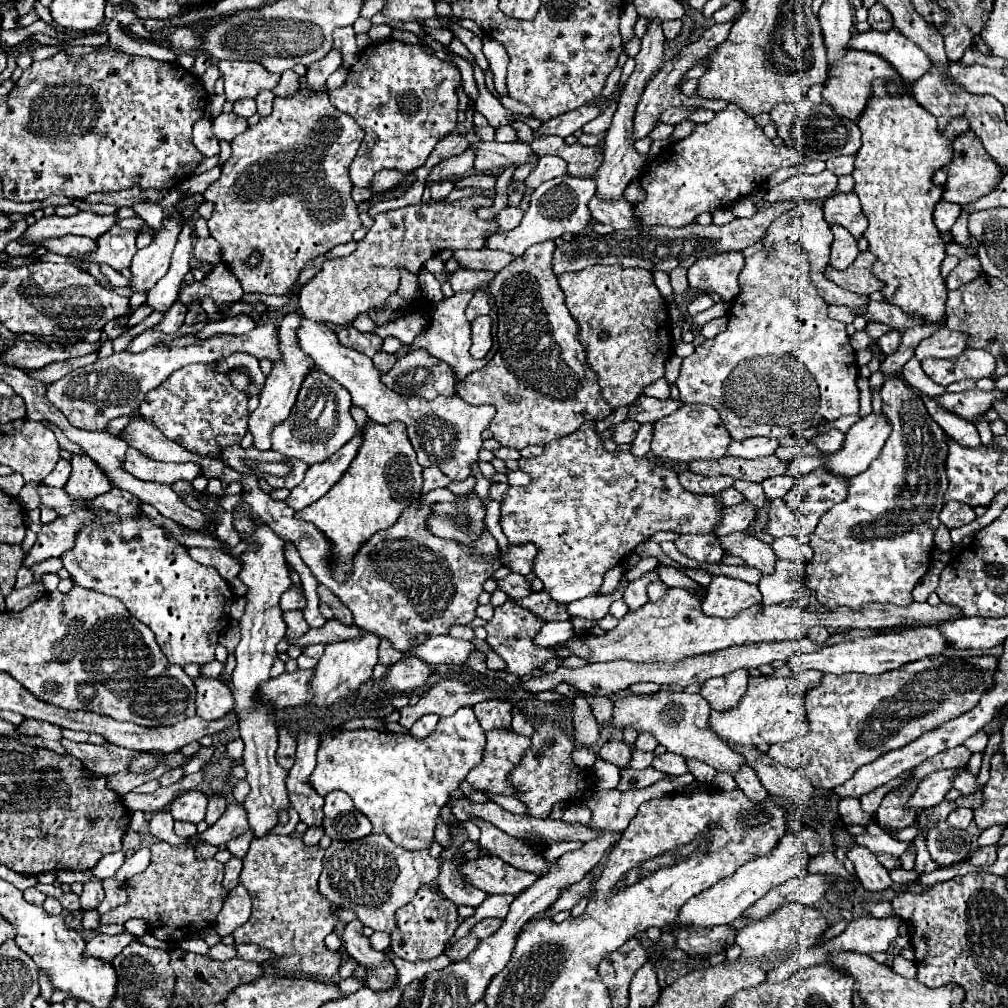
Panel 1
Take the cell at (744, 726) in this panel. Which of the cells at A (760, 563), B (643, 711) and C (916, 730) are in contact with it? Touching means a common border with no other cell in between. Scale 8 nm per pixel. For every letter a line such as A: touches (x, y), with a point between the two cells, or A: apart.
A: apart
B: touches (715, 731)
C: touches (807, 724)

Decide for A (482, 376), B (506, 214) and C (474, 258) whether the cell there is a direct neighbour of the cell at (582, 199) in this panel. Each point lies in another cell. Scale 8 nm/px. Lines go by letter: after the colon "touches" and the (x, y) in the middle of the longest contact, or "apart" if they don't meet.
A: touches (533, 244)
B: touches (512, 228)
C: touches (500, 251)

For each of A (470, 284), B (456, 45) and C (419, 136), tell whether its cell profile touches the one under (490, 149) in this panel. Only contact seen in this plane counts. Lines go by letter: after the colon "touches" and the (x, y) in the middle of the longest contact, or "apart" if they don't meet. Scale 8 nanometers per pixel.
A: apart
B: apart
C: apart

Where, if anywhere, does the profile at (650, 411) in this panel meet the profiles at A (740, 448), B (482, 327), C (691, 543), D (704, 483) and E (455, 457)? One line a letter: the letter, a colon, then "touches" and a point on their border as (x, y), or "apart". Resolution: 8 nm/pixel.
A: apart
B: apart
C: apart
D: apart
E: apart

